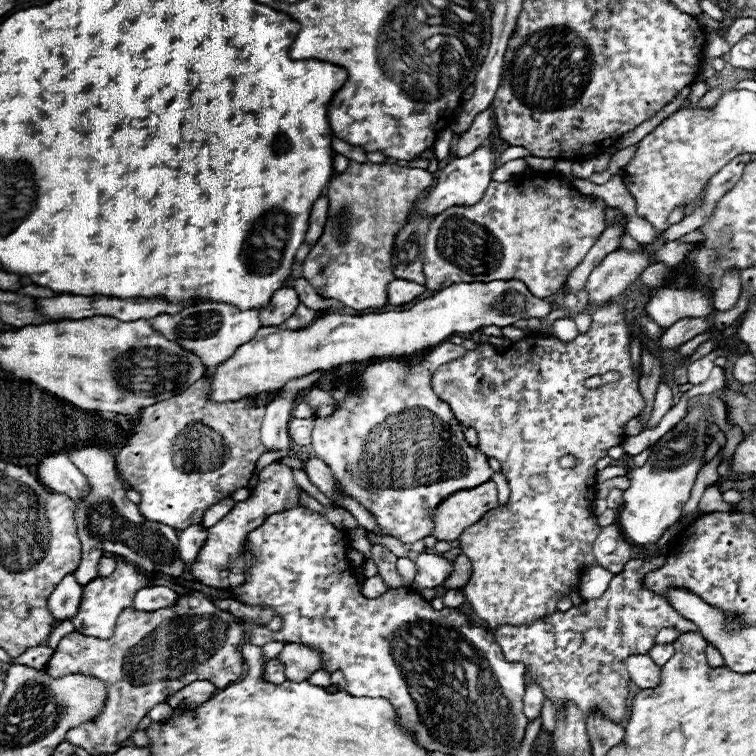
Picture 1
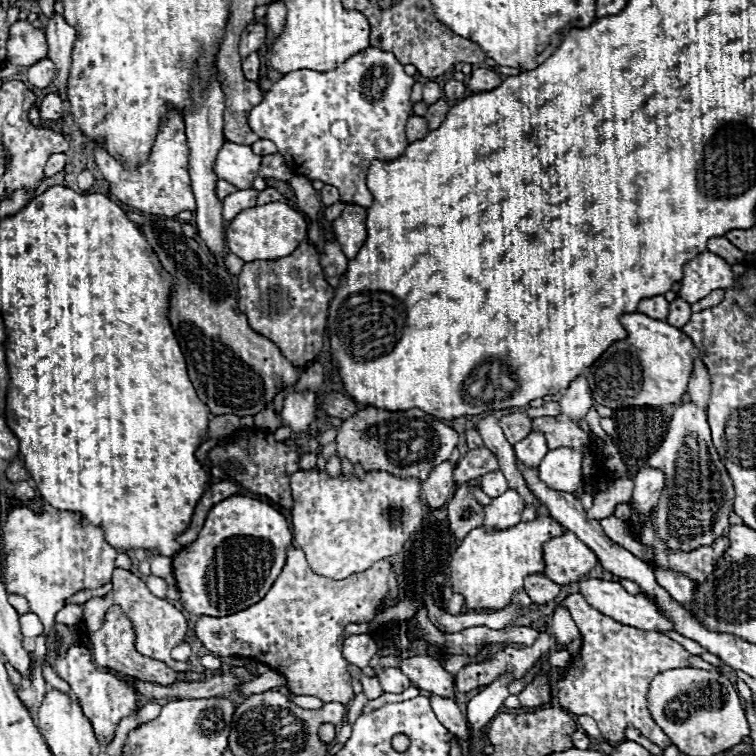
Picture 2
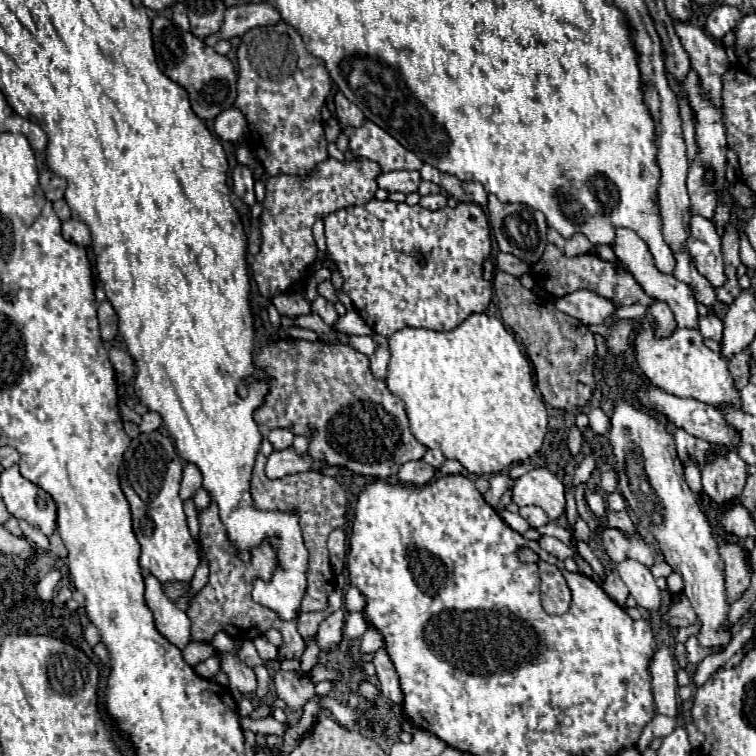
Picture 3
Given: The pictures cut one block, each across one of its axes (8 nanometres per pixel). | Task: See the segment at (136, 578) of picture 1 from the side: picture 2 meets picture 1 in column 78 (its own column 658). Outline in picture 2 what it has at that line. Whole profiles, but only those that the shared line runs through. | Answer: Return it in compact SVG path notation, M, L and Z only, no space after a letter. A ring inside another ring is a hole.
M586 578L580 580L580 594L590 602L592 608L596 608L598 612L614 618L620 624L628 624L640 630L654 630L654 632L670 632L674 630L674 624L658 610L658 606L654 606L654 602L650 602L650 596L646 592L640 594L628 594L620 582L606 582L606 580L598 580L598 578Z

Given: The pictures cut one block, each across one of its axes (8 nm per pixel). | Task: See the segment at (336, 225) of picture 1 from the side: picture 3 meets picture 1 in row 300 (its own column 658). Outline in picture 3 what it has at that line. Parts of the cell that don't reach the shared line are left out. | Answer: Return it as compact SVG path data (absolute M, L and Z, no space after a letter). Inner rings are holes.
M642 324L636 340L636 360L648 380L678 398L694 398L710 406L734 406L740 408L740 392L734 388L734 380L728 372L728 362L720 352L712 352L704 346L704 338L694 328L676 330L668 338L658 338L652 324Z

